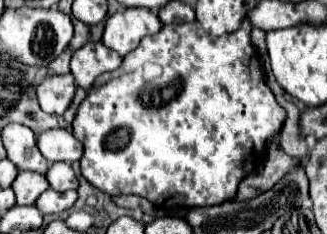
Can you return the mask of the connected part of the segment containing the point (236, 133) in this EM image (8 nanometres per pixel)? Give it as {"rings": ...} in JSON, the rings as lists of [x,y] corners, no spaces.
{"rings":[[[249,20],[227,38],[211,38],[197,22],[167,24],[159,34],[145,36],[115,72],[99,76],[73,120],[73,136],[85,148],[81,172],[89,184],[109,196],[135,194],[157,206],[195,208],[233,200],[239,180],[263,166],[267,144],[287,118],[265,84],[249,34]]]}

